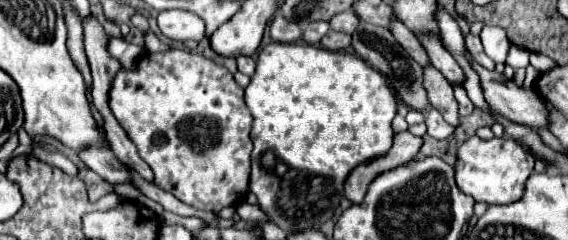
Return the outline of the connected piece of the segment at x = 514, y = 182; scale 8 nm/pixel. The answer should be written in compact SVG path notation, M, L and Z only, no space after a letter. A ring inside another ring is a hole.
M473 135L461 147L455 163L455 181L457 187L471 195L475 201L483 201L487 205L509 205L521 199L525 181L531 175L535 165L535 157L523 149L511 137L493 137L489 141Z

